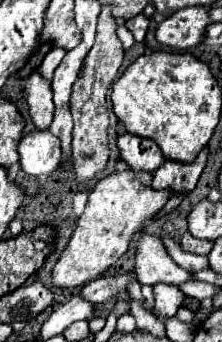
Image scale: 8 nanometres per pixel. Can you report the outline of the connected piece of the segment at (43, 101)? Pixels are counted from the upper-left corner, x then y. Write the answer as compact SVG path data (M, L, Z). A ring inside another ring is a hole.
M33 71L29 77L27 77L27 83L25 83L25 95L27 95L27 103L29 103L29 115L35 123L37 129L47 129L49 123L53 121L53 99L51 99L51 81L45 79L41 75L41 71Z

